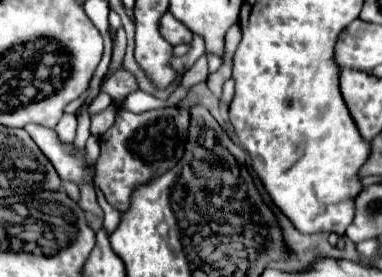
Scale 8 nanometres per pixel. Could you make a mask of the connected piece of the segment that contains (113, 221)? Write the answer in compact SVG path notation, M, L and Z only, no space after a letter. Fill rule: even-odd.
M96 192L96 194L98 194L98 204L100 204L102 210L104 210L104 224L102 224L102 228L104 228L108 234L112 234L112 232L118 228L120 220L122 220L122 212L116 210L116 208L112 208L112 206L104 200L102 192Z

